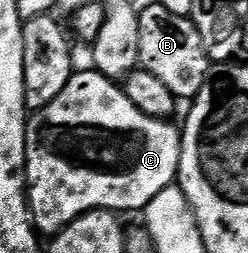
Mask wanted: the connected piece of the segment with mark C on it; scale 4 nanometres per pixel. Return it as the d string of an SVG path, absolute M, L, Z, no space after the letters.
M95 71L73 72L62 95L58 95L54 103L35 110L26 121L24 172L33 226L41 234L55 235L84 213L147 209L154 195L173 184L180 171L182 133L172 123L163 117L151 117L138 111L138 107L130 103L123 88L113 78L103 77Z

